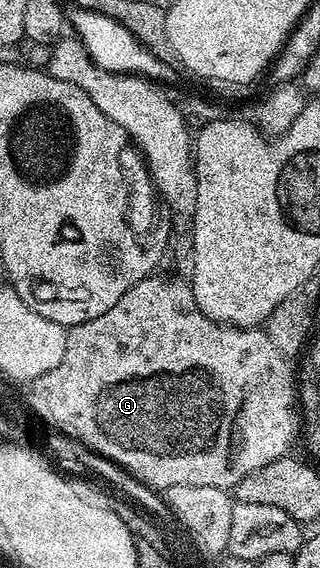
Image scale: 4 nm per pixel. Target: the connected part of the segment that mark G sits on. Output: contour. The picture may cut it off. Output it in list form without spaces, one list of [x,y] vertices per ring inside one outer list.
[[[152,273],[147,278],[137,281],[137,285],[133,285],[123,294],[121,301],[117,301],[117,305],[113,305],[113,309],[108,309],[106,313],[101,313],[101,317],[93,317],[93,321],[82,323],[81,325],[73,325],[66,328],[67,340],[65,341],[65,353],[61,357],[61,361],[53,369],[49,369],[49,373],[45,373],[41,377],[30,380],[26,384],[27,397],[25,396],[25,407],[29,409],[43,423],[48,423],[49,428],[54,429],[62,435],[67,435],[71,439],[82,443],[90,448],[96,454],[111,460],[118,467],[122,467],[128,474],[135,479],[139,479],[145,486],[154,489],[166,489],[173,485],[213,485],[224,489],[233,489],[245,477],[249,477],[249,473],[253,473],[257,469],[261,469],[265,465],[269,465],[273,461],[284,458],[288,454],[287,451],[294,445],[295,439],[301,435],[301,412],[297,406],[297,375],[293,370],[291,372],[292,360],[283,355],[281,349],[277,347],[270,339],[266,330],[256,329],[254,327],[232,327],[229,323],[217,323],[210,319],[205,313],[201,313],[201,309],[197,305],[197,301],[193,297],[193,289],[190,282],[186,278],[183,279],[162,279],[159,273]]]

